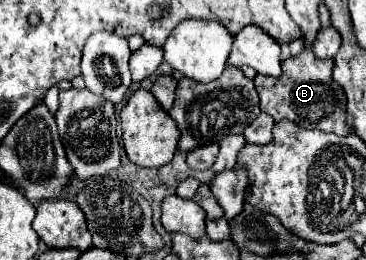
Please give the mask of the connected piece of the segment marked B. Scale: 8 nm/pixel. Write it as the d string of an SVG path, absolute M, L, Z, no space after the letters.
M310 48L302 50L298 56L290 56L282 62L282 76L262 76L254 78L254 86L260 94L260 110L270 114L276 122L290 120L304 128L316 128L334 134L350 134L346 126L346 96L344 90L332 80L332 60L320 60Z

